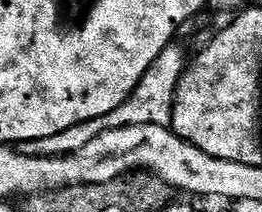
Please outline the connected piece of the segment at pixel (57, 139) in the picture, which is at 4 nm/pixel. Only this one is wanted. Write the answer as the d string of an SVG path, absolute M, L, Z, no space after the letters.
M172 43L157 55L153 67L145 71L141 83L132 91L125 103L117 107L117 111L109 111L104 117L93 119L89 123L81 123L69 127L69 131L61 131L57 135L49 135L45 139L36 141L24 141L21 151L26 156L53 157L64 156L66 153L78 152L85 147L90 140L96 139L102 132L109 131L111 128L119 128L122 125L131 124L159 124L170 126L171 112L175 102L175 92L179 86L179 81L183 78L183 72L189 64L189 53L179 46L179 43Z

